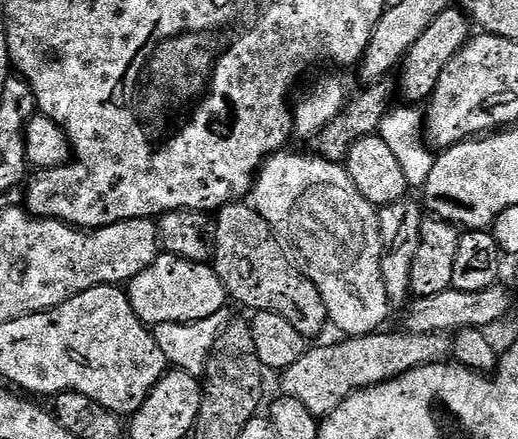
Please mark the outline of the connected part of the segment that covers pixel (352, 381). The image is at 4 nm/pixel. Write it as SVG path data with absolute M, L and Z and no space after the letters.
M378 331L362 337L346 336L338 345L321 345L318 349L306 348L299 363L280 370L280 392L299 399L311 415L324 419L351 395L376 385L382 385L407 371L424 365L440 365L450 356L451 341L440 333L385 333Z

